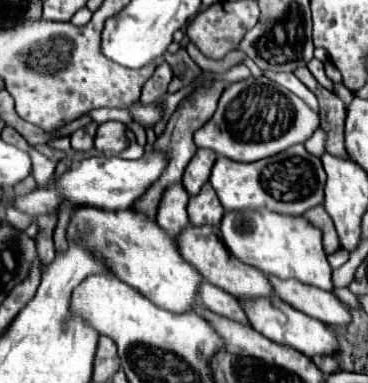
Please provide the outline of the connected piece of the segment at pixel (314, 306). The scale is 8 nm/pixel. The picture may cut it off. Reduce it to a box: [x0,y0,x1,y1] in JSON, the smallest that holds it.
[270,280,352,326]

